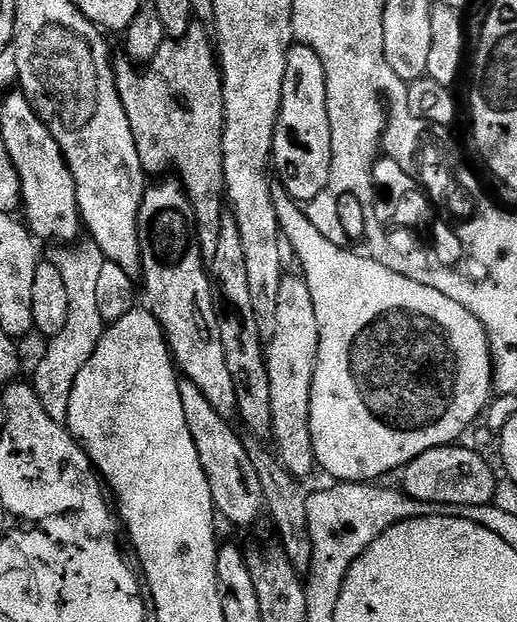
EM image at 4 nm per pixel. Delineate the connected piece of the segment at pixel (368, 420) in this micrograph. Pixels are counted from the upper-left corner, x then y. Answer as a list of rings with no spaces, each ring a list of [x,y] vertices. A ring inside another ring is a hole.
[[[276,187],[276,188],[273,188],[273,190],[272,190],[272,198],[273,198],[273,199],[274,199],[274,211],[275,211],[275,212],[276,212],[276,214],[277,214],[277,215],[278,215],[278,223],[279,223],[279,224],[280,224],[280,232],[281,232],[281,234],[282,234],[282,237],[283,237],[283,240],[284,240],[284,241],[285,241],[285,242],[286,242],[286,245],[287,245],[287,248],[288,248],[288,249],[289,249],[289,250],[290,250],[290,253],[291,253],[291,249],[290,249],[290,248],[292,248],[292,253],[293,253],[293,255],[294,255],[294,256],[296,256],[296,257],[297,257],[297,259],[298,259],[298,260],[300,260],[300,269],[301,269],[301,270],[300,270],[300,269],[299,269],[299,272],[300,272],[300,273],[301,273],[301,274],[302,274],[302,276],[303,276],[303,278],[304,278],[304,282],[305,282],[305,283],[307,283],[307,284],[308,284],[308,286],[309,286],[309,287],[310,287],[310,299],[314,299],[314,311],[315,311],[315,312],[316,312],[316,314],[317,314],[317,315],[318,315],[318,323],[319,323],[319,324],[320,324],[320,350],[319,350],[319,351],[318,351],[318,359],[317,359],[317,360],[316,360],[316,370],[315,370],[315,371],[314,371],[314,383],[313,383],[313,384],[312,384],[312,398],[311,398],[311,399],[310,399],[310,435],[311,435],[311,436],[312,436],[312,438],[313,438],[313,439],[314,439],[314,451],[315,451],[315,452],[316,452],[316,464],[317,464],[317,466],[319,466],[319,468],[320,468],[320,469],[321,469],[321,470],[322,470],[322,469],[323,469],[323,468],[324,468],[324,469],[325,469],[325,471],[326,471],[326,472],[328,472],[328,473],[329,473],[329,475],[330,475],[330,476],[332,476],[332,477],[336,477],[336,478],[332,478],[332,479],[335,479],[335,480],[336,480],[336,481],[337,481],[337,482],[340,482],[340,483],[372,483],[372,482],[375,482],[375,481],[376,481],[376,480],[377,480],[377,479],[376,479],[376,478],[375,478],[375,477],[380,477],[380,476],[382,476],[382,475],[383,475],[383,473],[392,473],[392,472],[394,472],[394,471],[395,471],[395,469],[396,469],[396,472],[397,472],[397,471],[400,471],[400,470],[403,470],[403,468],[404,468],[404,466],[405,466],[405,465],[409,465],[409,463],[411,463],[411,461],[412,461],[412,460],[414,460],[414,458],[415,458],[415,457],[417,457],[417,456],[418,456],[418,455],[422,455],[422,454],[423,454],[423,453],[425,453],[425,452],[426,452],[426,451],[430,451],[430,450],[431,450],[431,449],[433,449],[433,448],[434,448],[434,447],[442,447],[442,446],[443,446],[443,445],[450,445],[450,444],[453,444],[453,443],[456,443],[456,442],[459,442],[459,441],[460,441],[460,440],[461,440],[461,438],[460,438],[460,436],[462,436],[462,435],[463,435],[463,433],[464,433],[464,432],[466,432],[466,431],[467,431],[467,429],[468,429],[468,428],[470,428],[470,427],[471,427],[471,425],[472,425],[472,424],[474,424],[474,423],[475,423],[475,421],[476,421],[476,420],[478,420],[478,422],[479,422],[479,421],[480,421],[480,420],[481,420],[481,417],[482,417],[482,414],[483,414],[483,413],[484,413],[484,412],[485,412],[485,410],[486,410],[486,409],[487,409],[487,408],[488,408],[488,406],[489,406],[489,404],[490,404],[490,402],[491,402],[491,401],[492,401],[492,400],[493,400],[493,397],[494,397],[494,370],[493,370],[493,368],[492,368],[492,349],[491,349],[491,348],[490,348],[490,347],[489,347],[489,346],[488,346],[488,336],[487,336],[487,335],[486,335],[486,331],[485,331],[485,330],[484,330],[484,328],[483,328],[483,327],[482,327],[482,323],[481,323],[481,322],[480,322],[480,320],[479,320],[479,319],[478,319],[478,318],[476,318],[476,317],[475,317],[475,316],[474,316],[474,315],[470,315],[470,311],[466,311],[466,307],[462,307],[462,303],[454,303],[454,299],[450,299],[450,295],[442,295],[442,291],[434,291],[434,287],[426,287],[426,286],[425,286],[425,285],[423,285],[423,284],[422,284],[422,283],[418,283],[418,282],[417,282],[417,281],[415,281],[415,280],[414,280],[414,279],[406,279],[406,275],[398,275],[398,274],[397,274],[397,273],[395,273],[395,272],[394,272],[394,271],[390,271],[390,270],[389,270],[389,269],[388,269],[388,268],[387,268],[387,267],[386,267],[386,266],[385,266],[385,265],[383,265],[383,264],[382,264],[382,263],[378,263],[378,262],[377,262],[377,261],[376,261],[376,260],[374,260],[374,259],[373,259],[373,258],[372,258],[372,256],[370,256],[370,255],[363,255],[363,256],[364,256],[364,257],[359,257],[359,255],[358,255],[358,254],[356,254],[356,253],[351,253],[351,251],[350,251],[350,250],[348,250],[348,249],[343,249],[343,247],[342,247],[342,246],[340,246],[340,245],[335,245],[335,243],[334,243],[334,242],[332,242],[332,241],[331,241],[331,239],[330,239],[330,238],[328,238],[328,237],[323,237],[323,235],[322,235],[322,234],[320,234],[320,229],[319,229],[319,227],[318,227],[318,226],[316,226],[316,225],[315,225],[315,223],[314,223],[314,222],[312,222],[312,221],[311,221],[311,219],[310,219],[310,218],[308,218],[308,217],[307,217],[307,215],[306,215],[306,214],[304,214],[304,213],[303,213],[303,211],[302,211],[302,210],[300,210],[300,209],[303,209],[303,208],[301,208],[301,206],[300,206],[300,205],[299,205],[299,204],[297,204],[297,202],[295,202],[295,201],[293,201],[293,199],[292,199],[292,196],[290,196],[290,195],[289,195],[289,194],[288,194],[288,192],[287,192],[287,191],[286,191],[286,190],[284,190],[284,188],[283,188],[283,187]]]

